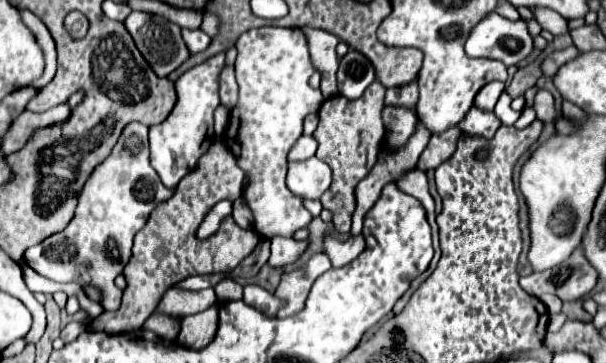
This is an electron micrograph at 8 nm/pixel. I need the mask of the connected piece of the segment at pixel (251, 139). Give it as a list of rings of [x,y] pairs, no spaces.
[[[249,29],[239,37],[237,53],[235,77],[239,83],[239,105],[231,113],[231,125],[223,139],[227,143],[229,139],[233,141],[229,149],[235,151],[239,167],[251,175],[247,201],[255,215],[255,233],[263,239],[271,239],[273,235],[291,237],[297,229],[313,221],[301,199],[287,189],[285,173],[287,153],[303,133],[303,119],[309,113],[317,113],[325,101],[323,93],[309,85],[317,69],[311,61],[307,35],[301,29]]]

